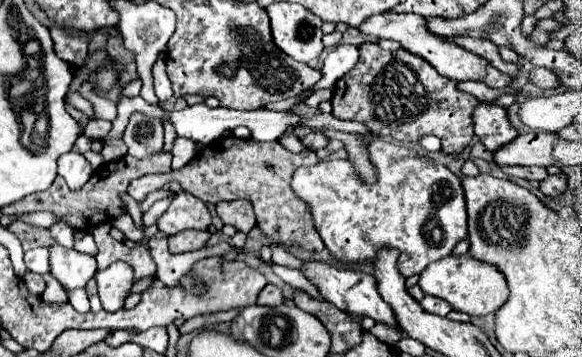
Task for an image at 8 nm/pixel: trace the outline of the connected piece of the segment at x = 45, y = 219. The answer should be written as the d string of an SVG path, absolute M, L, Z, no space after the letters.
M35 212L28 214L16 215L16 221L21 221L35 226L43 226L43 228L51 228L55 224L55 218L51 212Z

